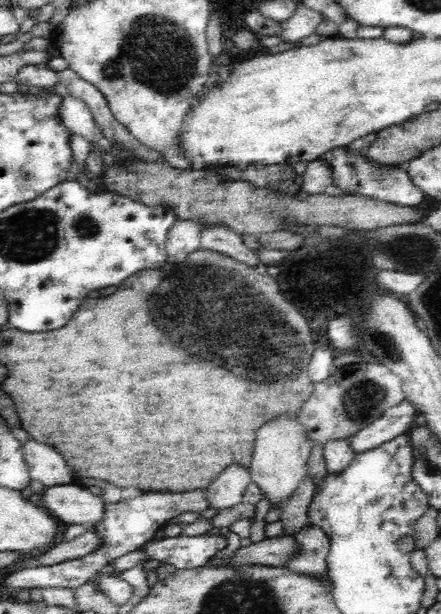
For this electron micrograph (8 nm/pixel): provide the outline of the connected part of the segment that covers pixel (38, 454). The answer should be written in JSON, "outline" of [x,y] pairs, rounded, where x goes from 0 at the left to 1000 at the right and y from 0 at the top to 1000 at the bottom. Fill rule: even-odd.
{"outline":[[[70,715],[52,725],[50,736],[68,775],[102,795],[175,787],[147,748],[116,728],[102,728]]]}

